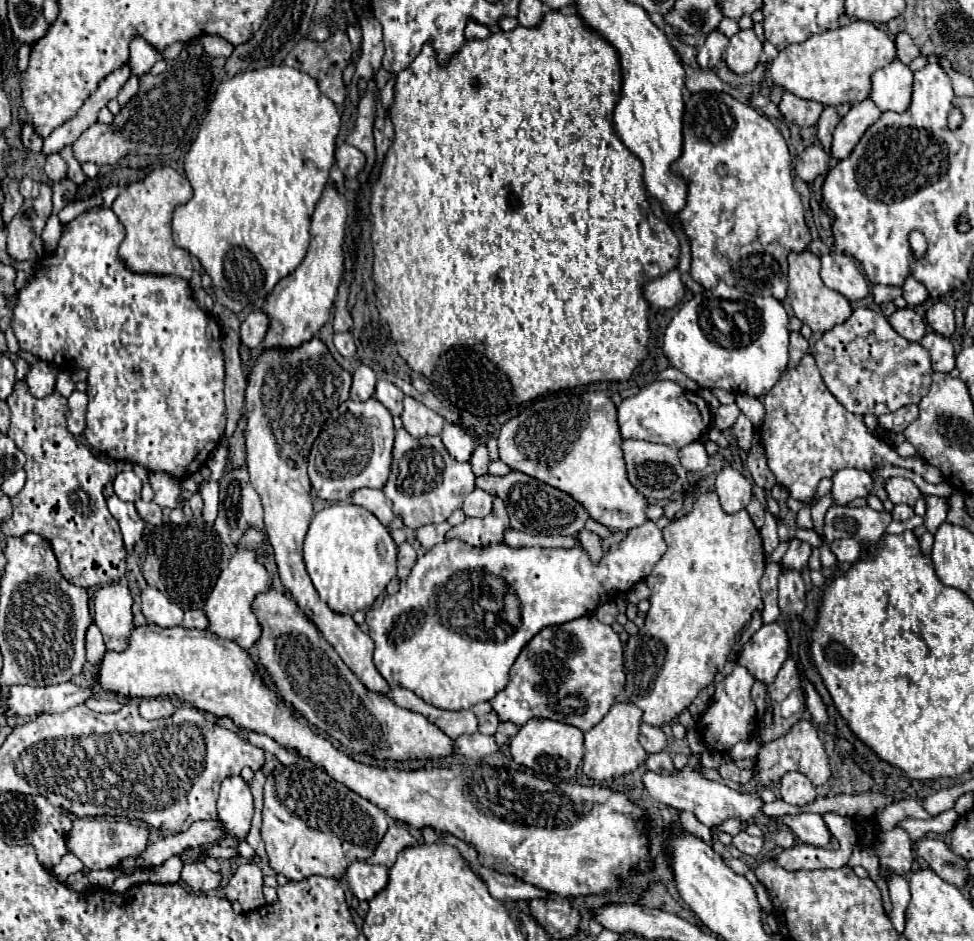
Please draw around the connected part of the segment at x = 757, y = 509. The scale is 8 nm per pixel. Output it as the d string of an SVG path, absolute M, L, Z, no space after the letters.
M753 495L753 499L751 499L751 503L747 505L747 513L751 515L751 519L753 519L755 527L757 527L757 529L761 529L761 527L763 527L763 521L765 521L765 507L757 501L757 497L755 497L755 495Z

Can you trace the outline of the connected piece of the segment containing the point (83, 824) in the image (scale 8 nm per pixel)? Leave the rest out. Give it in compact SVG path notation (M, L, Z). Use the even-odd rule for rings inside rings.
M75 817L71 831L65 835L67 849L87 867L87 869L115 869L119 861L127 857L139 857L147 849L149 831L143 825L124 821L107 821L100 817Z

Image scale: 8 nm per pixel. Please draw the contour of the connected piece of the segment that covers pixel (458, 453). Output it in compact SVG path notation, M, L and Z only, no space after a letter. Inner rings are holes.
M445 425L441 439L447 447L447 451L451 453L451 457L455 457L457 461L469 461L473 449L475 449L475 441L471 439L471 435L461 429L459 425Z

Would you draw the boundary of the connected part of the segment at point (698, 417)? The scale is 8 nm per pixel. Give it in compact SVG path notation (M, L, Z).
M653 381L637 395L623 399L621 405L617 407L617 413L619 413L619 429L623 439L665 443L677 449L691 441L697 441L711 423L711 411L707 403L699 395L681 389L675 381Z

